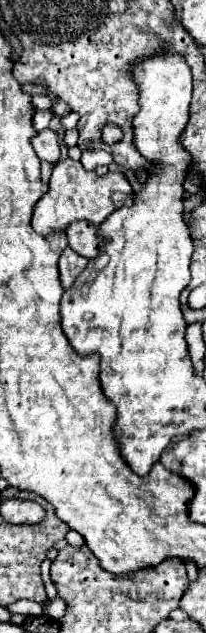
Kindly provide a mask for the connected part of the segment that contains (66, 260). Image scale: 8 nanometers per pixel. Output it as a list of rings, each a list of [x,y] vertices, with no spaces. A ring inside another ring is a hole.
[[[66,247],[60,255],[60,279],[62,279],[62,287],[70,289],[70,285],[76,281],[76,277],[86,269],[88,259],[80,257],[78,253],[74,253],[70,247]]]

